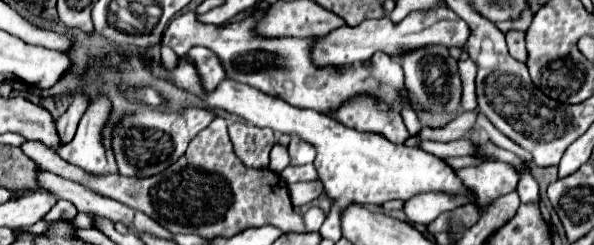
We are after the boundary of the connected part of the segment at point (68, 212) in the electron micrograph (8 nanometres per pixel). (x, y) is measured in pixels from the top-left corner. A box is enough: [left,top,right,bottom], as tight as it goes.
[43,199,78,222]

